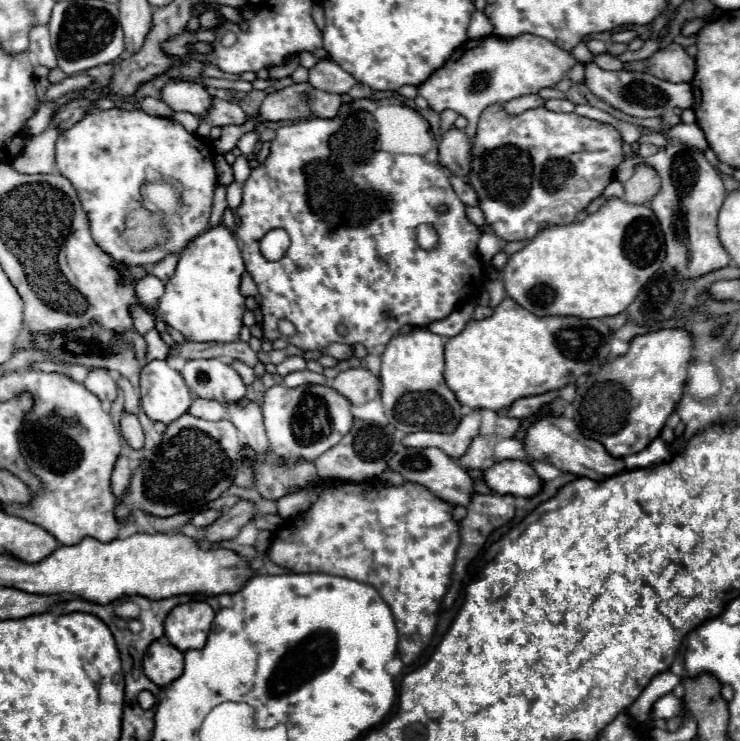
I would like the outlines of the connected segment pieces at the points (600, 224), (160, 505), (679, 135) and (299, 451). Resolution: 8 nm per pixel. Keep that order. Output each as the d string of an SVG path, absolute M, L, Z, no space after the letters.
M608 198L582 222L544 226L528 244L510 256L502 270L506 294L536 316L604 318L632 304L640 288L660 268L664 236L648 204Z
M182 414L168 424L154 458L134 468L124 498L116 502L116 518L128 520L134 512L166 518L180 512L198 514L206 510L212 500L220 498L232 486L240 466L240 448L238 428L230 420L210 422Z
M676 124L668 134L666 134L668 140L672 142L684 142L688 146L694 146L698 148L700 152L704 152L708 148L708 142L704 138L704 132L700 130L698 124Z
M276 384L268 388L262 400L262 414L270 448L278 456L288 458L290 462L316 460L350 432L354 424L350 408L352 404L346 396L322 384L304 384L298 388L286 388L282 384Z

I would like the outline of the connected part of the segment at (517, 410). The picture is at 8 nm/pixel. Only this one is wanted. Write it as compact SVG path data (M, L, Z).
M548 392L548 394L538 394L538 396L526 396L518 398L516 402L510 404L510 408L504 412L510 418L528 418L538 414L548 402L552 402L558 396L558 392Z

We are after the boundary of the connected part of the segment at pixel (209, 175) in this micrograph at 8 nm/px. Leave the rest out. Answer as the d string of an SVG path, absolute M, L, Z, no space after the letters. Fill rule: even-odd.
M92 110L72 128L60 132L56 140L56 166L58 172L72 182L80 204L88 214L94 242L116 262L126 264L126 268L156 264L170 252L178 254L192 238L210 226L210 210L216 188L214 152L207 142L196 134L186 132L170 118L150 116L144 110ZM144 168L156 170L164 180L180 182L186 188L182 194L186 210L180 216L182 226L172 226L172 240L166 248L136 252L120 238L126 214L138 200L138 190L132 190L136 180L130 180L124 186L122 176L138 176L138 170Z

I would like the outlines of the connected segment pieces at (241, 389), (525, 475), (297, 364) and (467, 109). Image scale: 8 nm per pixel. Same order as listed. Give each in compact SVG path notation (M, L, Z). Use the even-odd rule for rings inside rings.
M220 358L188 360L180 374L200 398L228 402L246 396L246 386L238 372Z
M502 460L484 470L486 484L498 494L534 496L540 492L542 480L526 460Z
M290 356L282 364L276 366L276 370L278 370L280 376L286 376L286 374L296 372L296 370L304 370L304 368L306 368L306 360L302 356Z
M522 34L512 40L486 36L466 40L440 70L420 84L418 94L424 96L436 112L450 108L462 114L468 120L466 134L472 138L476 134L478 118L486 106L496 102L504 104L524 94L538 94L542 88L558 84L576 64L578 60L570 52L560 50L556 44L532 34Z

